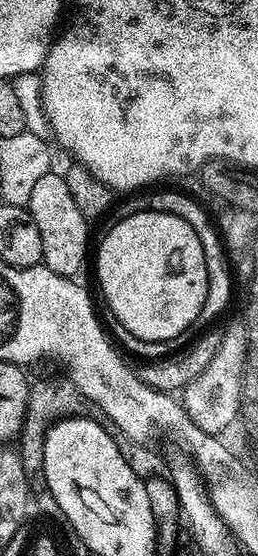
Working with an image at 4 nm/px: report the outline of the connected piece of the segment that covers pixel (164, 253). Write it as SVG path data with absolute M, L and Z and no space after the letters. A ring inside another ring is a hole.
M149 207L143 208L141 213L118 217L115 225L102 237L98 245L98 285L102 288L102 297L106 300L108 308L114 312L113 320L124 326L132 335L148 341L174 341L193 323L199 316L203 316L206 308L206 296L208 295L208 269L206 267L206 255L204 247L200 247L200 239L196 232L176 215L164 214Z

